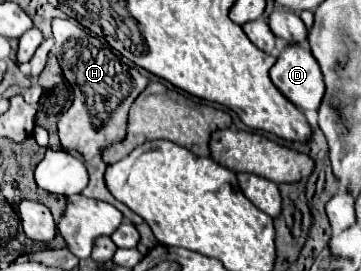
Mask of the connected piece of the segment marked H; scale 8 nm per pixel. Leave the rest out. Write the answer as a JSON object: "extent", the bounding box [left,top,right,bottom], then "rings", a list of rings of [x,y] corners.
{"extent":[52,18,150,224],"rings":[[[54,18],[52,20],[52,38],[54,38],[54,56],[58,58],[62,72],[66,80],[72,86],[74,102],[72,106],[62,114],[58,120],[60,130],[60,144],[62,148],[76,156],[88,170],[90,182],[88,188],[82,192],[88,198],[110,202],[112,206],[120,208],[122,214],[134,222],[142,224],[144,220],[134,214],[128,206],[118,202],[104,184],[104,170],[106,164],[102,160],[102,152],[126,138],[126,126],[128,126],[128,110],[130,104],[138,98],[138,94],[150,84],[150,78],[146,78],[136,64],[132,64],[128,58],[118,54],[104,38],[90,36],[86,30],[76,26],[70,20]]]}

